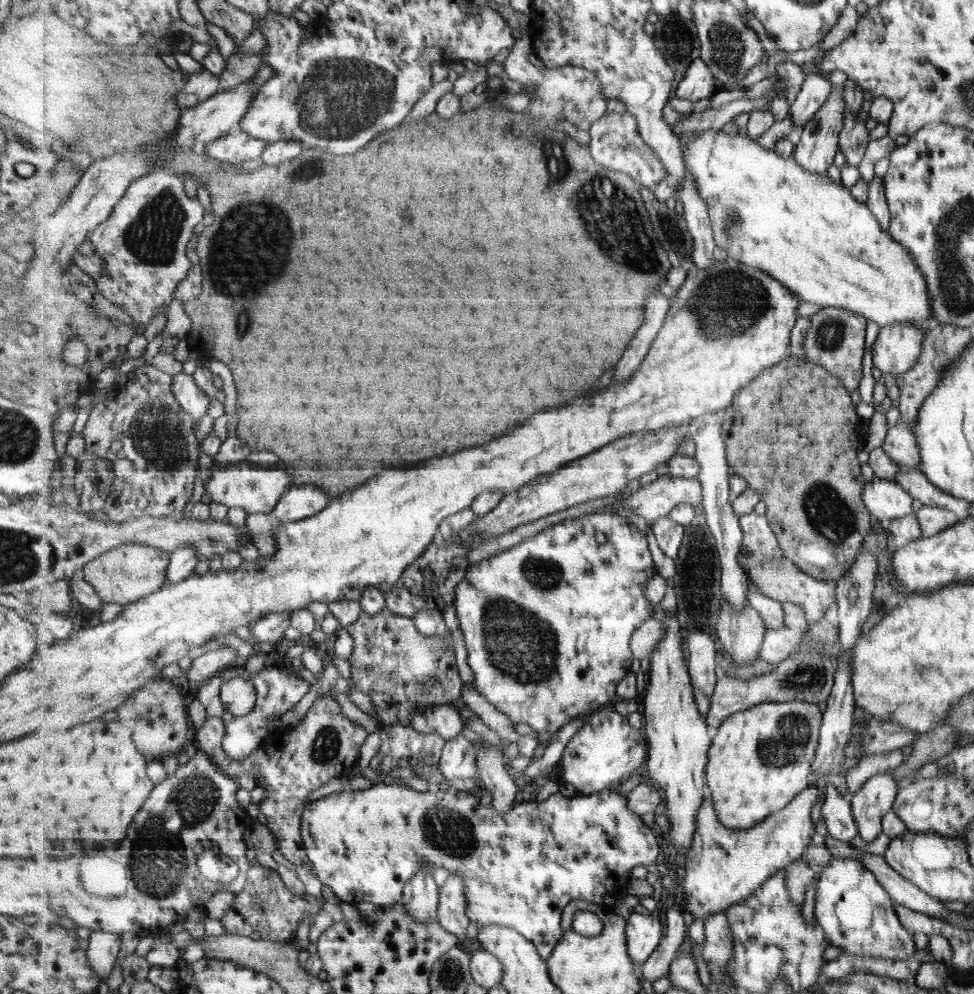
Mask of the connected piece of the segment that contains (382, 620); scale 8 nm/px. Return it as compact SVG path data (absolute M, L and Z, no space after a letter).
M386 606L375 615L362 611L361 616L346 629L354 640L353 651L349 658L352 664L352 675L348 681L351 686L371 697L379 712L377 716L381 726L387 724L409 726L416 712L423 712L425 708L449 705L457 698L462 698L464 682L460 678L455 648L448 649L443 637L425 636L416 627L414 619L395 614Z

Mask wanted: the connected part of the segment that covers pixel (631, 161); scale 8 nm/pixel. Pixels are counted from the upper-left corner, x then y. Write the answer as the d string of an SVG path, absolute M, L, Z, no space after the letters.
M607 113L589 130L590 149L594 159L608 169L631 175L642 186L653 188L661 180L670 180L671 174L661 162L659 155L646 143L638 127L638 119L629 113Z

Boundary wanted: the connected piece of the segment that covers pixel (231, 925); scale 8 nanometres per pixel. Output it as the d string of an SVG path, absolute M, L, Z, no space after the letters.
M256 864L250 869L245 889L235 896L231 909L227 910L227 914L218 926L220 931L239 936L249 937L258 932L262 940L271 940L283 946L283 944L295 943L301 920L307 917L314 918L320 910L330 909L327 907L315 896L305 893L301 897L295 894L281 882L276 870Z

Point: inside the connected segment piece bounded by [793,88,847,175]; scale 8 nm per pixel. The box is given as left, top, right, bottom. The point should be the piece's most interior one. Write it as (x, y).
(820, 141)

